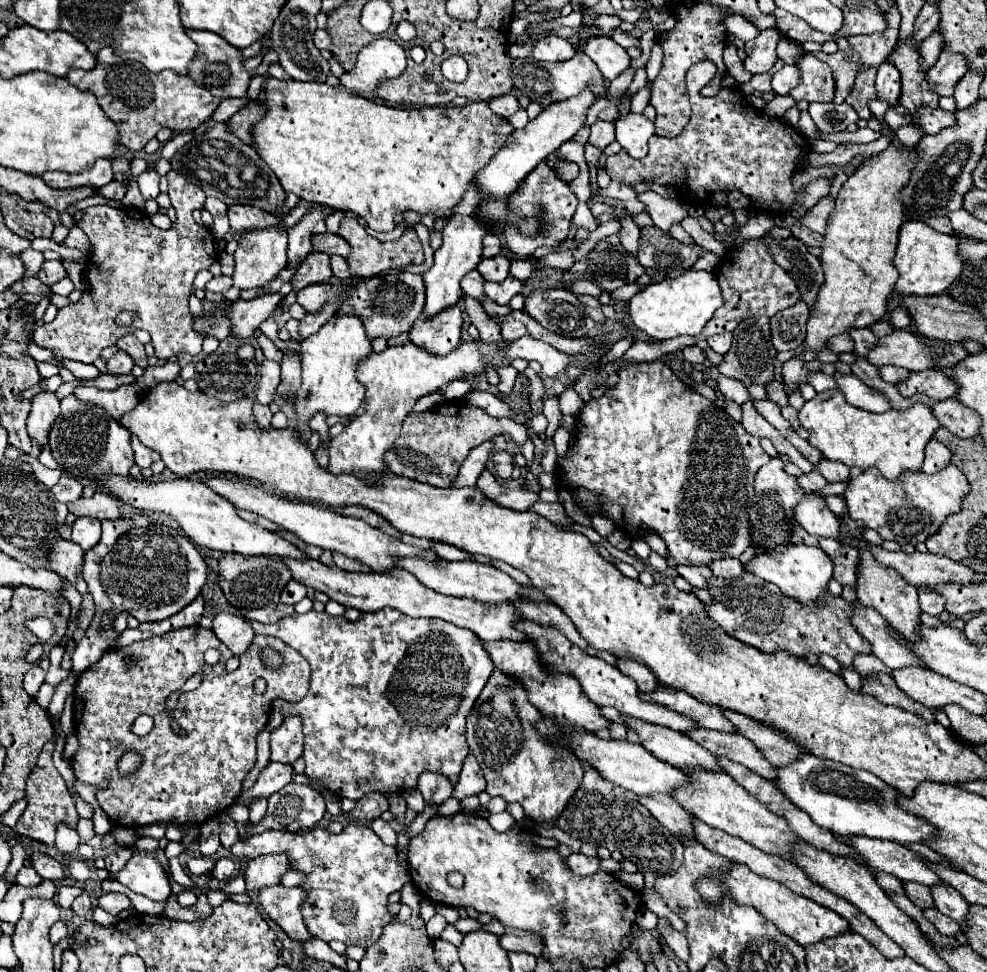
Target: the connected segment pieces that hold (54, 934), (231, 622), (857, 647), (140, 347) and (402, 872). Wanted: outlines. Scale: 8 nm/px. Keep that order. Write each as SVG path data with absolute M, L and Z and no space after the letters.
M58 920L52 928L50 928L50 940L54 942L54 944L58 944L62 938L66 938L68 936L68 926L66 926L66 922L64 920Z
M220 612L214 618L212 630L236 656L240 656L254 638L254 630L250 622L244 616L230 614L230 612Z
M744 574L734 582L722 582L722 578L712 576L710 588L714 600L708 604L710 618L720 624L730 636L758 648L766 654L776 654L780 650L790 652L796 658L806 658L808 654L828 654L840 662L842 668L854 668L856 654L872 654L870 642L852 626L854 606L844 598L832 598L826 594L818 606L798 606L792 598L786 598L778 586L764 582L754 574Z
M126 334L124 338L120 338L120 340L116 342L116 346L118 346L120 350L128 352L138 366L142 366L142 368L148 366L148 358L146 358L146 354L144 354L144 344L142 344L134 334Z
M350 822L340 834L332 834L322 826L304 832L266 830L232 846L236 858L280 852L288 854L294 870L306 874L302 886L308 890L308 898L302 904L302 916L314 938L324 942L342 940L348 946L360 944L364 948L376 942L382 926L394 918L386 908L388 896L410 882L408 870L398 862L396 848L386 846L366 822Z

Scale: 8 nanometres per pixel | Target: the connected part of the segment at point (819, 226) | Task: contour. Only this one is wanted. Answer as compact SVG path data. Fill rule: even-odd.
M832 198L821 199L812 209L804 215L804 217L799 218L799 222L804 224L809 229L814 232L818 232L824 235L826 232L826 224L828 216L834 210L835 200Z

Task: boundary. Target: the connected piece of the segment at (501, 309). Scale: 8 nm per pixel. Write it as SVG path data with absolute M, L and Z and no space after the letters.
M486 300L486 302L484 302L484 310L486 310L486 314L488 314L490 318L512 314L512 308L510 308L510 306L500 306L500 304L492 302L492 300Z

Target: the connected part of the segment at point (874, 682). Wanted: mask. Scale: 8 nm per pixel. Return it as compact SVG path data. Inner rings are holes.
M876 674L872 678L862 680L862 692L874 696L882 704L898 706L898 708L904 708L904 710L908 710L912 714L918 714L928 722L936 720L934 712L928 706L922 706L920 702L916 702L908 694L904 694L888 674Z

